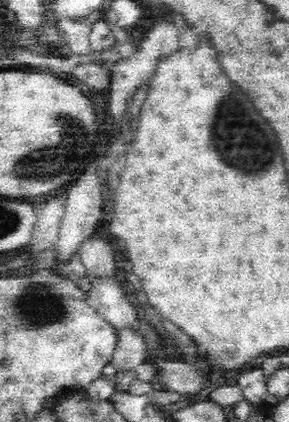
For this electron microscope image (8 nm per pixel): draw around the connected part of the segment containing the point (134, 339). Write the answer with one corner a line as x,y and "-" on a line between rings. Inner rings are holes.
115,328
114,352
111,362
116,369
136,368
146,359
145,339
134,328

